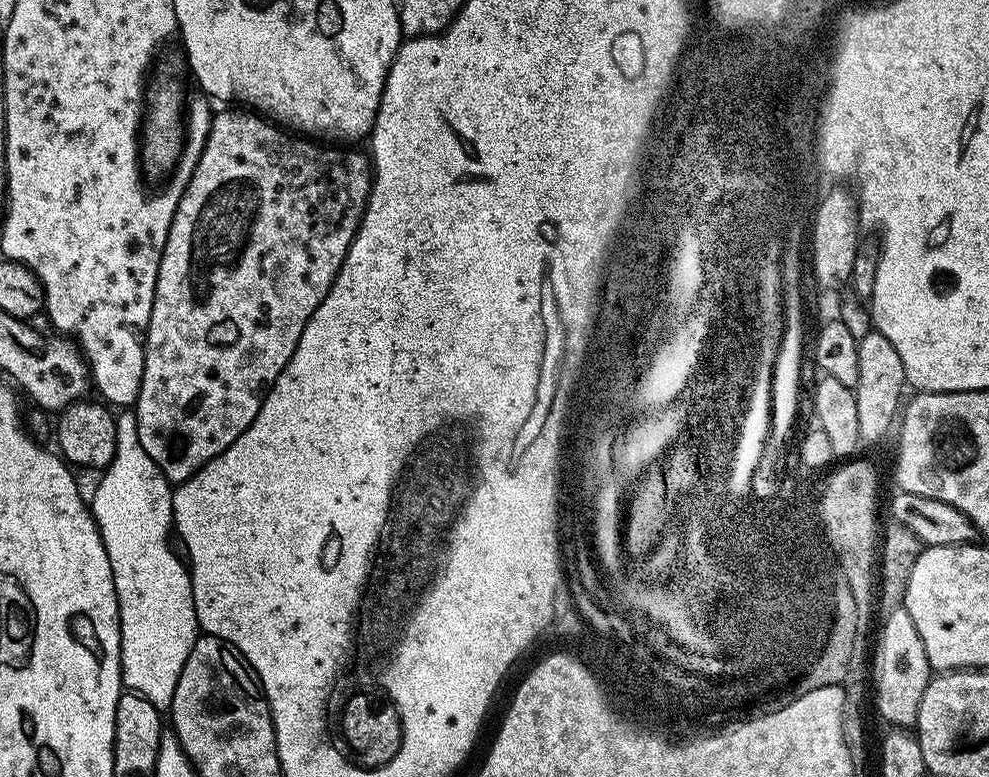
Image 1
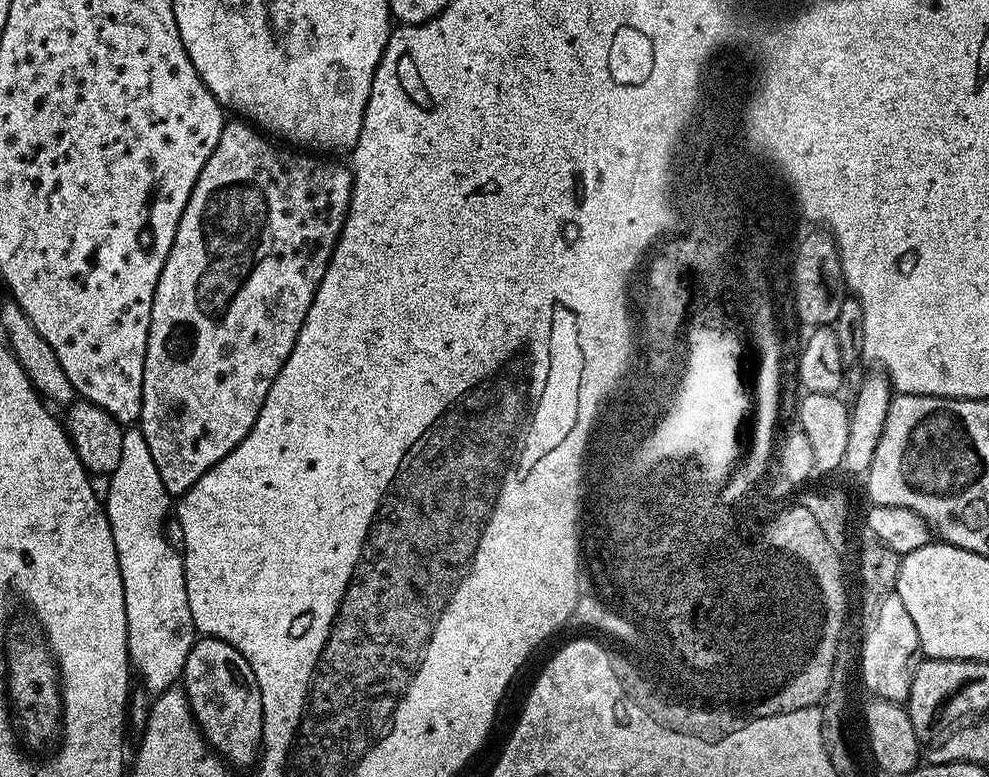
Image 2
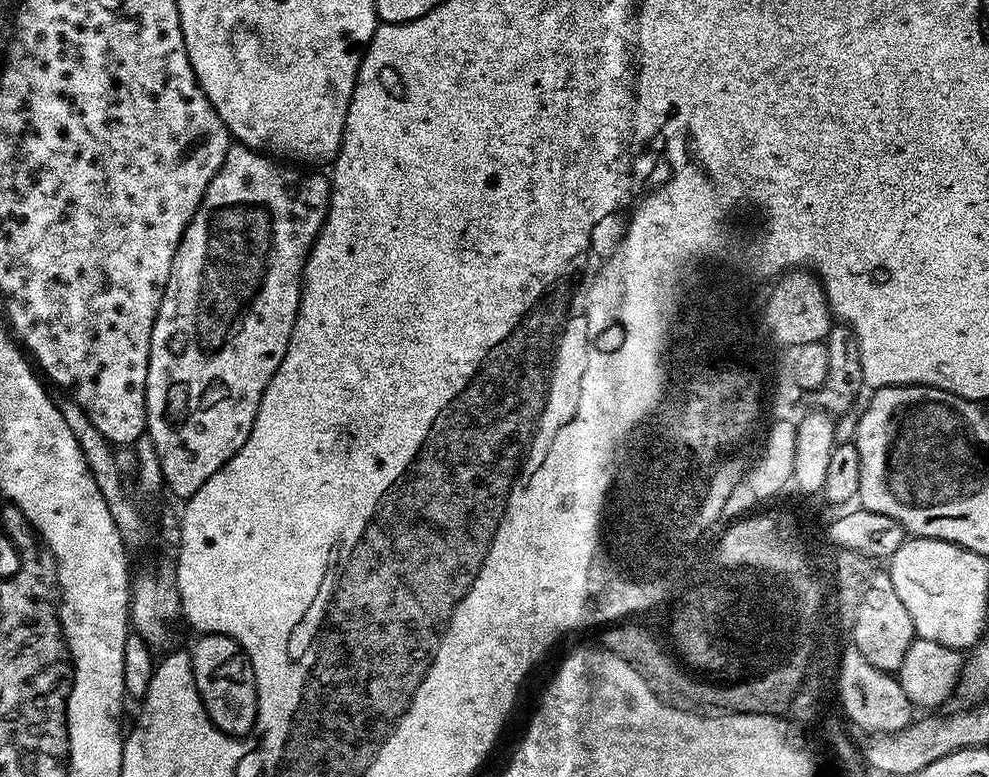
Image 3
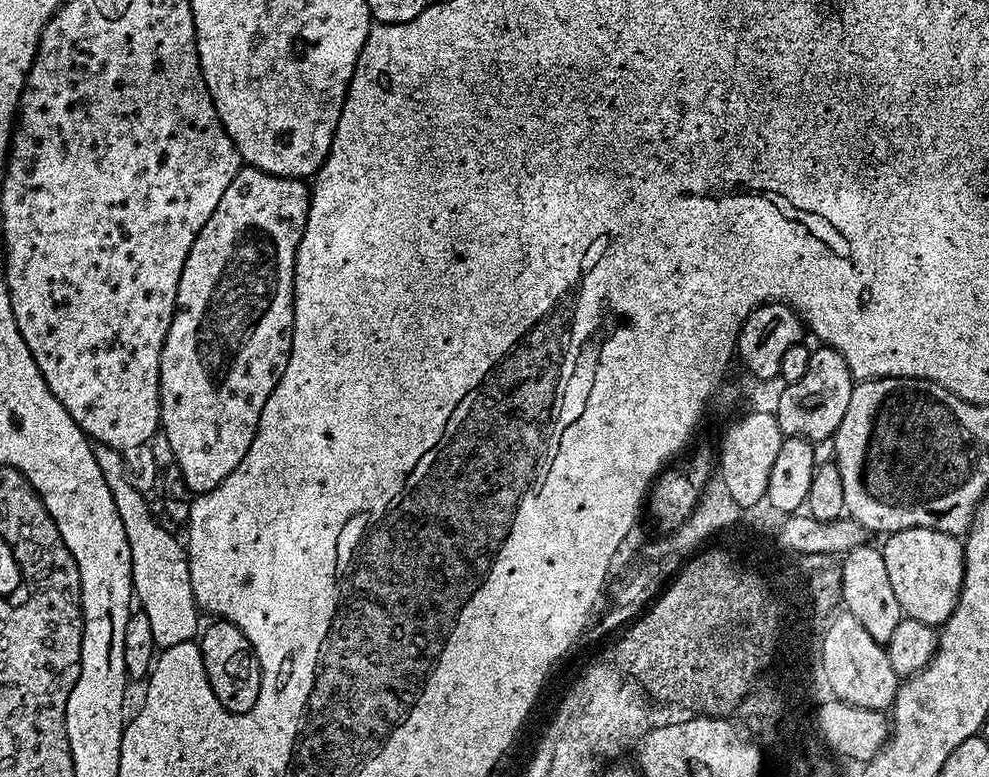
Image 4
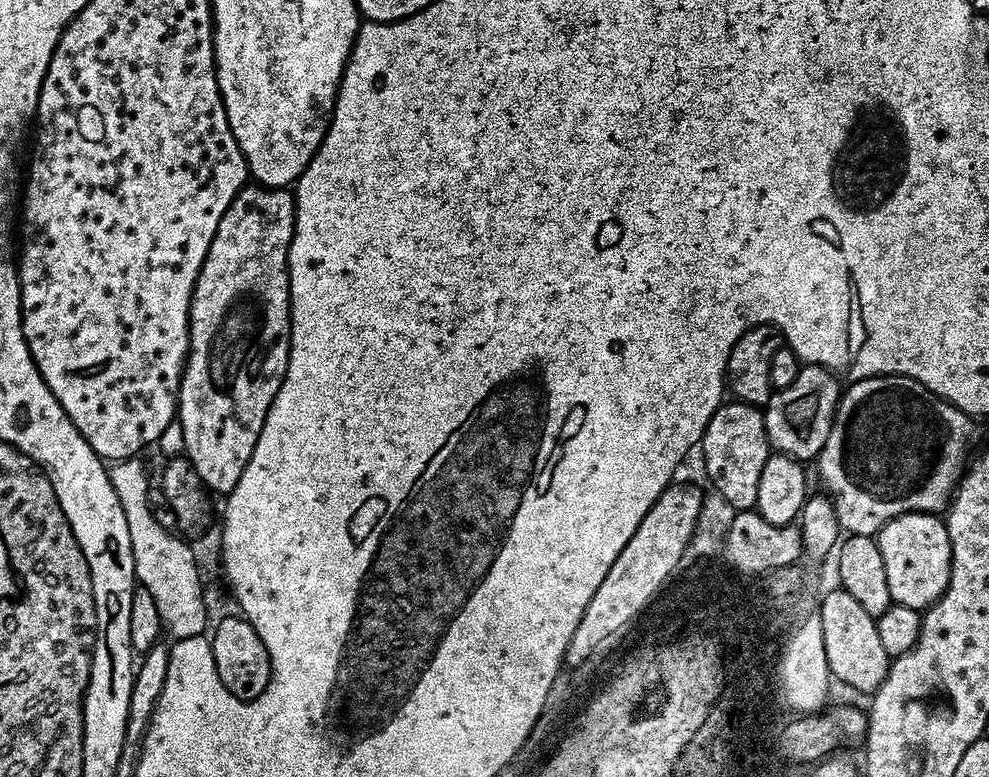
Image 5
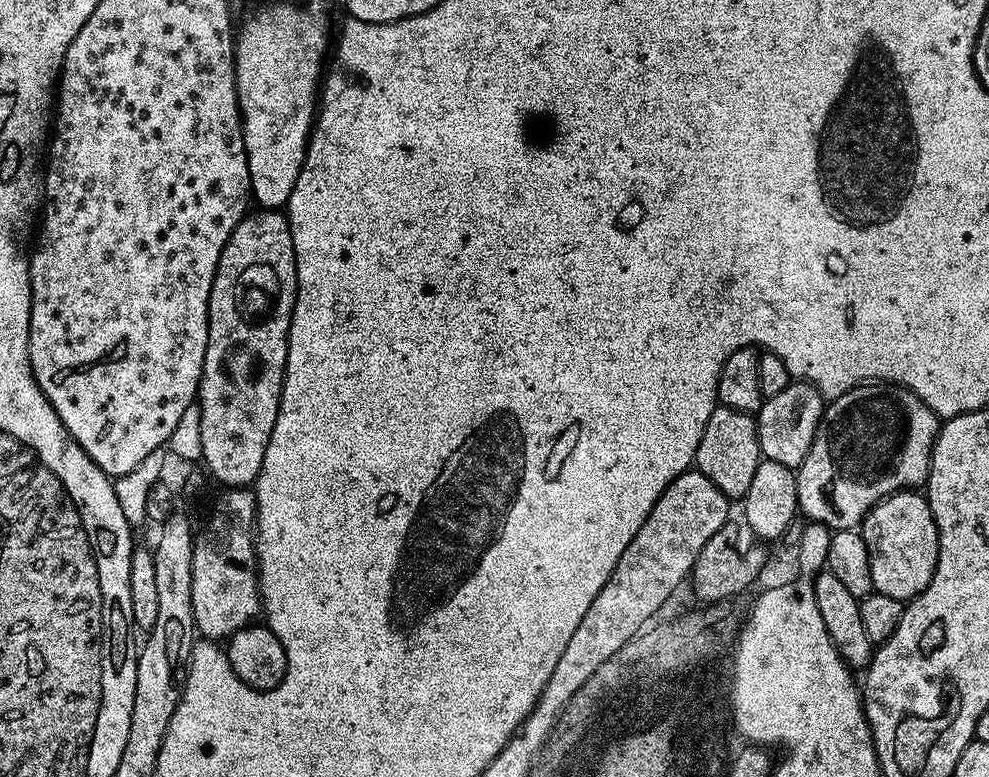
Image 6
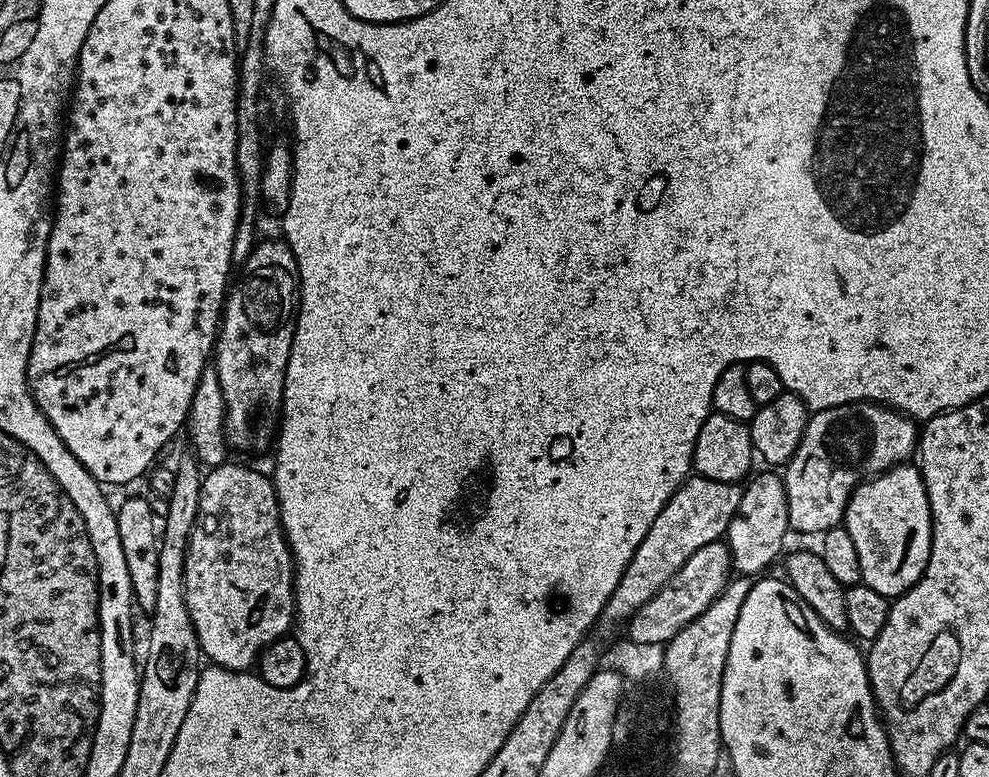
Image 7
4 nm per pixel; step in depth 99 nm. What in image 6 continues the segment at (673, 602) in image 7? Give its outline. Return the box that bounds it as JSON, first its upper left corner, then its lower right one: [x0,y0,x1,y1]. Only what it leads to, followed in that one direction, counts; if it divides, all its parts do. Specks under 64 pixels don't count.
[690,522,770,605]

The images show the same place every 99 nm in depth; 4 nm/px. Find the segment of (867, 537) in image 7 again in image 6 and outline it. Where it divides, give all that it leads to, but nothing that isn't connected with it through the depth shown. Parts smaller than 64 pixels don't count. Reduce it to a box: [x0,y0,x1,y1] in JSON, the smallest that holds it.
[862,491,938,602]

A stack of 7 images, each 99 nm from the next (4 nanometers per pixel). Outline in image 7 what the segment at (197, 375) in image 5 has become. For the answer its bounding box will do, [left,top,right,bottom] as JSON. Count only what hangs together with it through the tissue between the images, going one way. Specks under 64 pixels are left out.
[214,239,300,452]

